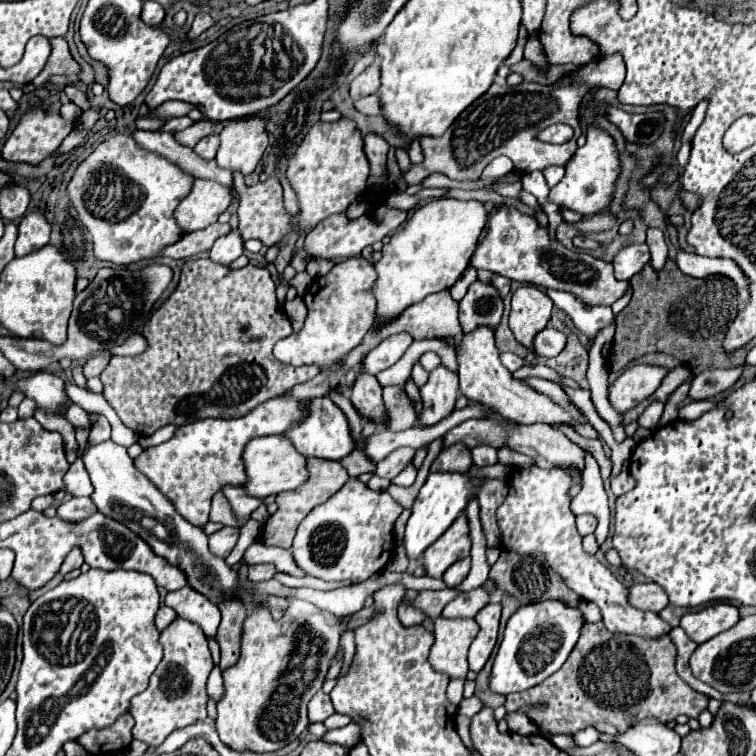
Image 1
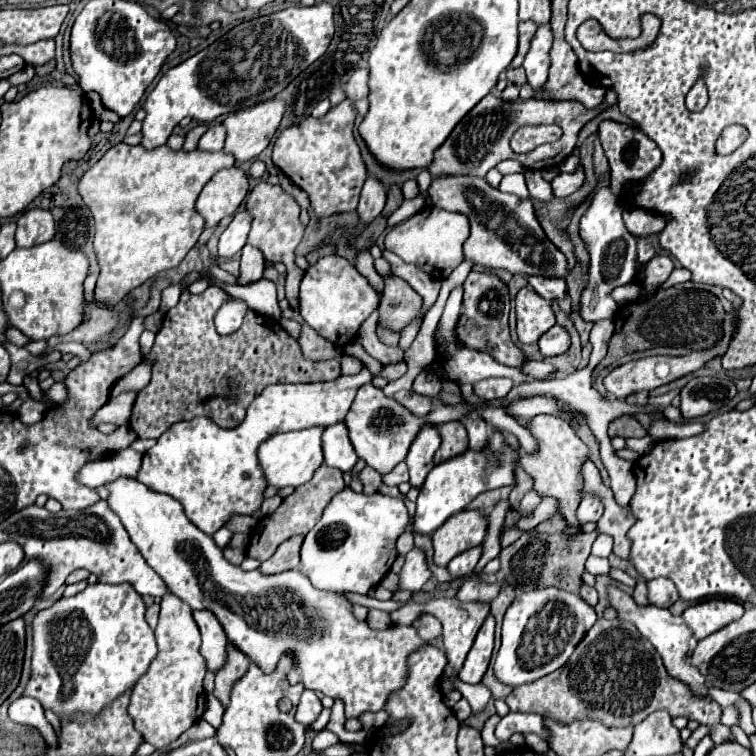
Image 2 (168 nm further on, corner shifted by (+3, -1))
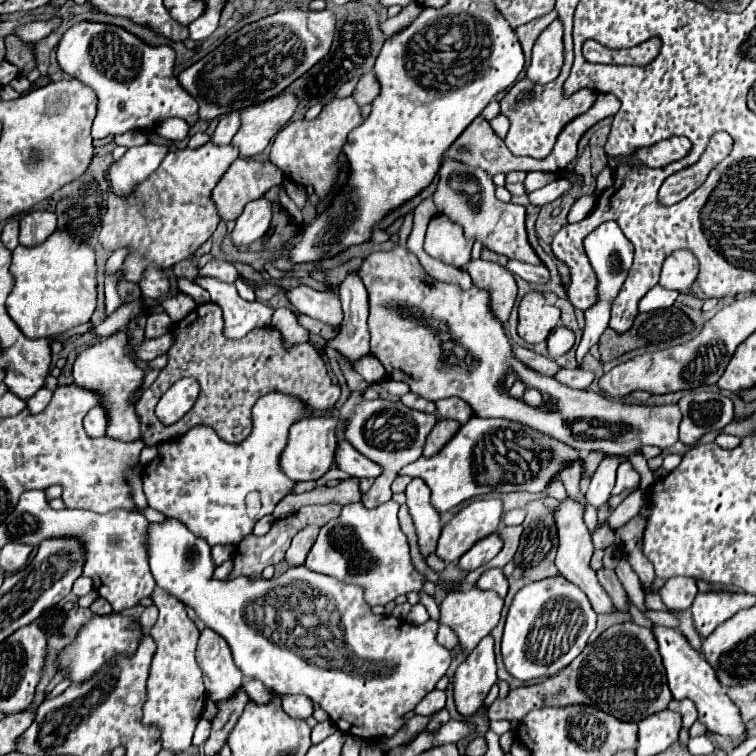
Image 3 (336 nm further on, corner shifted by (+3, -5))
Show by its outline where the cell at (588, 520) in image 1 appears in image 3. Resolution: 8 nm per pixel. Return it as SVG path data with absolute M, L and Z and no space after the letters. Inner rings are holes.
M604 457L598 465L598 469L594 471L592 479L590 479L590 487L586 491L586 501L590 505L594 505L596 509L600 505L604 505L610 499L614 481L616 481L616 469L622 461L618 457Z

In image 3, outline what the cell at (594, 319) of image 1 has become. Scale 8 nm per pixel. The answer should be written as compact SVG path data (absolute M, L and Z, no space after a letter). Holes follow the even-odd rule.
M508 259L506 269L512 271L514 275L522 277L528 283L546 283L550 277L550 273L544 265L528 265L528 263L518 261L518 259Z

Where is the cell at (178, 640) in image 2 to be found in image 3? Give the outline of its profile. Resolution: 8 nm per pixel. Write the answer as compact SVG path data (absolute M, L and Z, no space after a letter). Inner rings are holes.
M156 587L150 599L160 611L158 621L150 629L150 635L158 643L158 651L152 661L152 671L148 679L148 701L144 703L142 721L160 725L164 749L178 753L192 745L192 733L196 723L200 721L200 713L206 703L202 671L194 659L200 631L196 629L194 621L186 615L184 605L174 595L168 595L168 591Z

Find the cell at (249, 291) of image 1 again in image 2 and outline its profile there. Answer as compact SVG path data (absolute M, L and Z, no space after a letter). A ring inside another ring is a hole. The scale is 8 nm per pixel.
M192 271L182 281L182 295L174 309L170 309L164 315L164 323L160 331L156 333L156 341L148 355L142 355L142 361L152 365L152 381L146 389L142 389L136 395L136 401L132 405L132 415L128 421L128 427L136 431L138 437L160 437L172 423L178 421L190 421L194 417L208 417L220 427L236 427L244 417L248 405L264 391L268 385L276 383L316 383L316 381L330 381L340 375L340 359L330 361L308 361L304 359L298 341L290 337L276 319L260 315L252 309L248 309L248 315L244 315L244 323L240 325L240 331L234 331L232 335L220 335L214 327L216 311L232 299L222 287L208 287L204 293L194 295L188 291L188 287L200 279L198 271Z

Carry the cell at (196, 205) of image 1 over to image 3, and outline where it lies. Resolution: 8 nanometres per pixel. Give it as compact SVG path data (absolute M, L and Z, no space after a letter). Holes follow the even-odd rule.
M242 157L236 159L212 191L212 199L220 211L220 219L224 219L224 221L238 219L242 209L246 207L246 203L262 197L274 185L282 185L282 181L284 181L284 173L270 161L254 161L254 159L242 159Z

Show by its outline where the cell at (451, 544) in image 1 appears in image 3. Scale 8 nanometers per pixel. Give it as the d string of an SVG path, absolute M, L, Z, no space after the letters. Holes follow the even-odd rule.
M500 499L472 501L442 527L436 555L444 561L458 561L478 539L498 529L502 513Z

